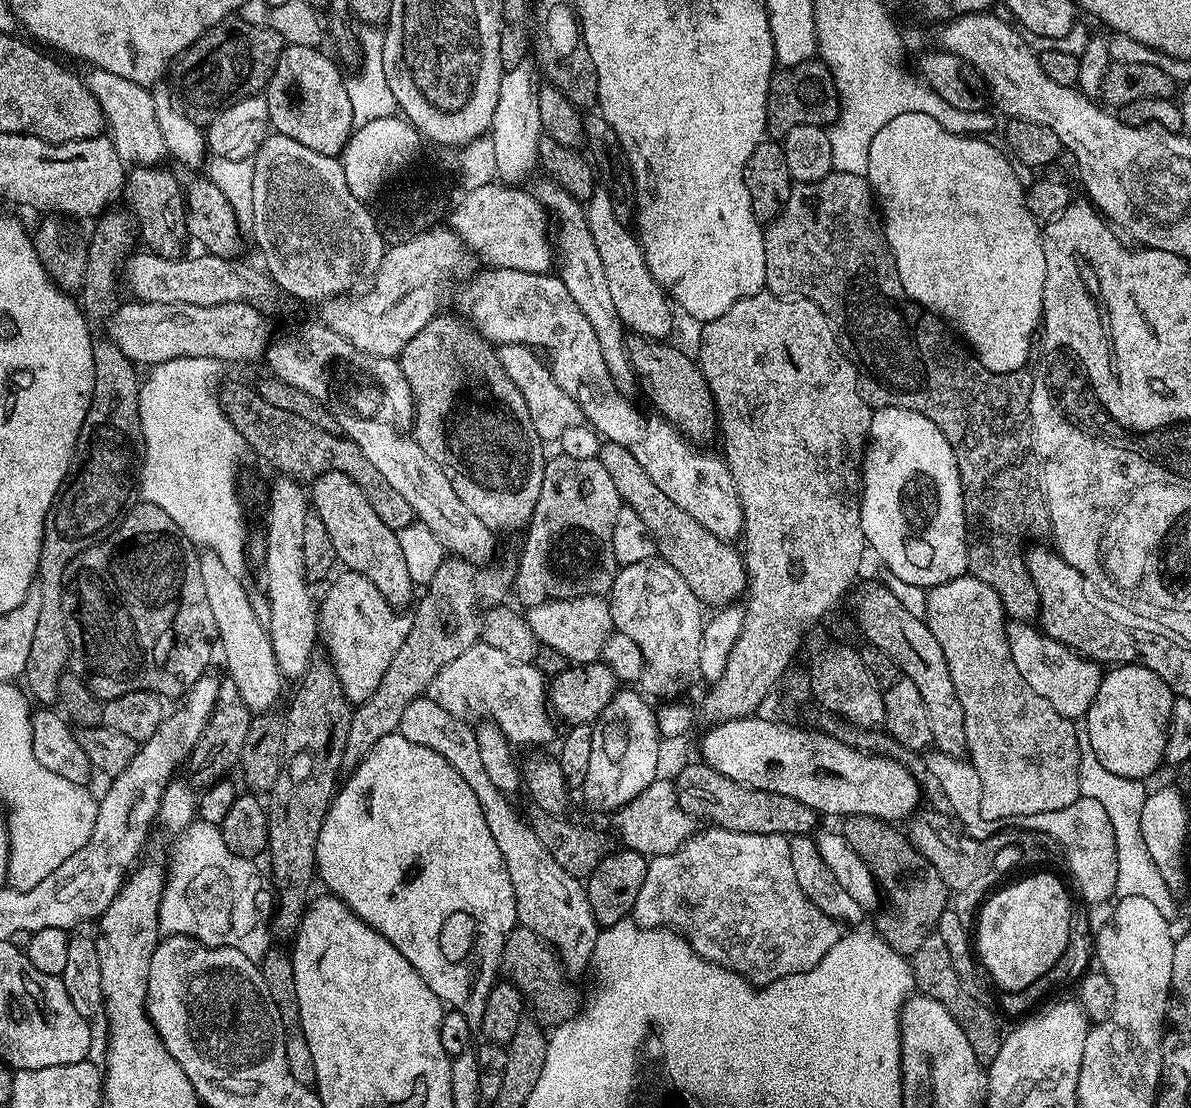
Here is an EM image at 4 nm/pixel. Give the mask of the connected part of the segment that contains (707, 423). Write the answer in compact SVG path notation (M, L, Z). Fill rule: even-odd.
M629 335L626 340L632 373L638 381L638 388L648 395L655 411L668 423L680 429L689 441L708 440L718 432L716 403L710 386L702 374L699 363L692 360L672 342L648 340L645 336Z

